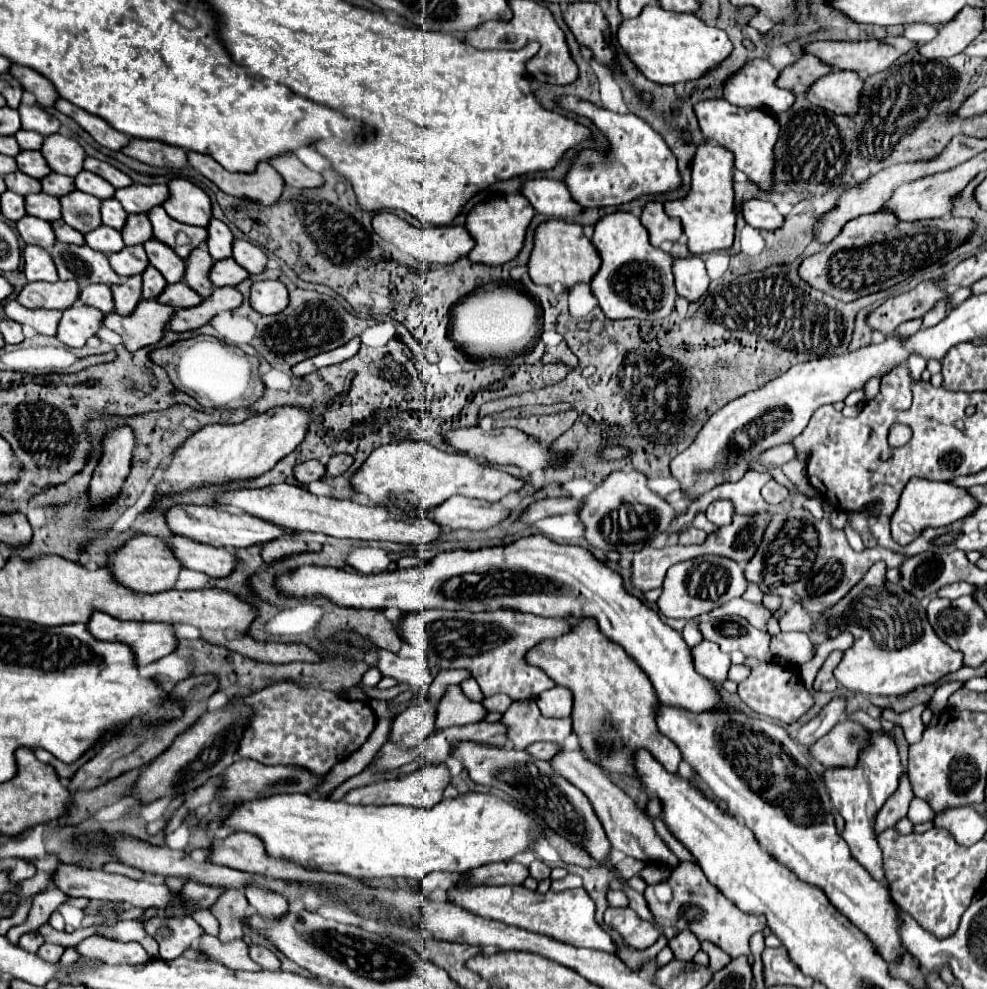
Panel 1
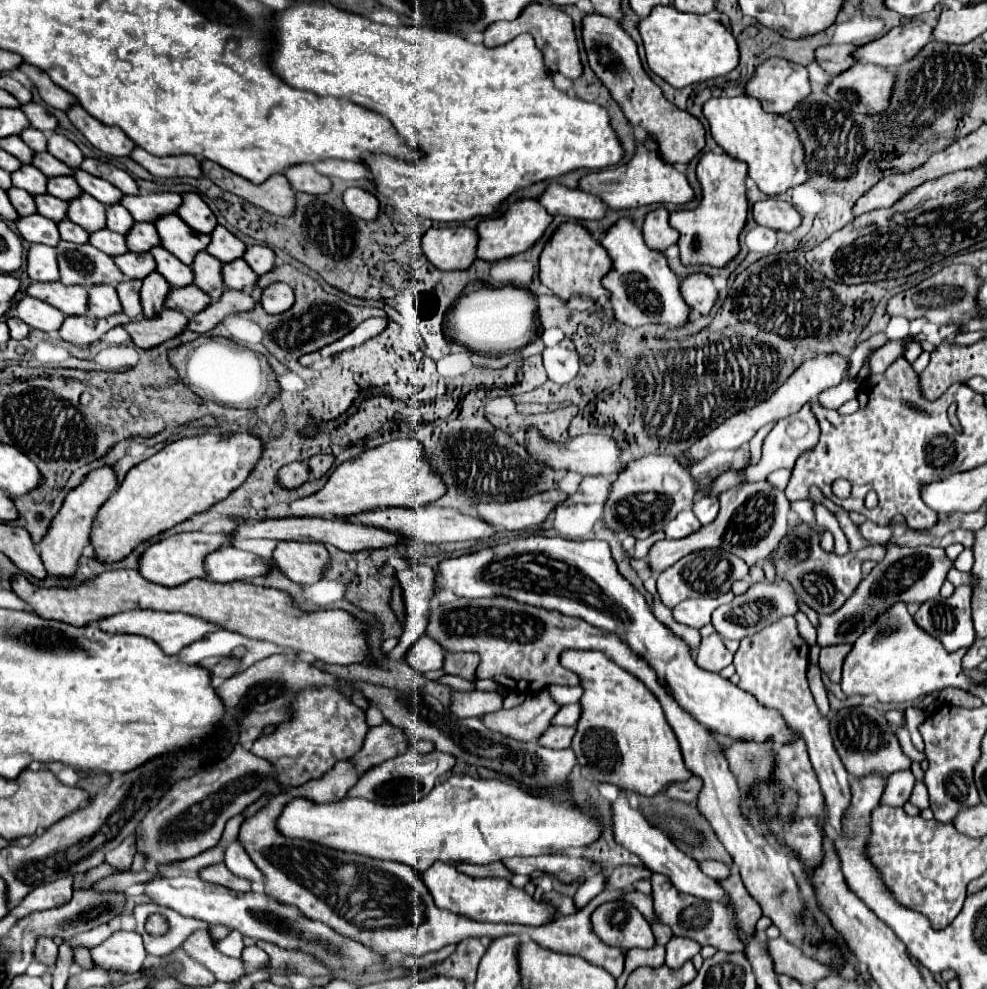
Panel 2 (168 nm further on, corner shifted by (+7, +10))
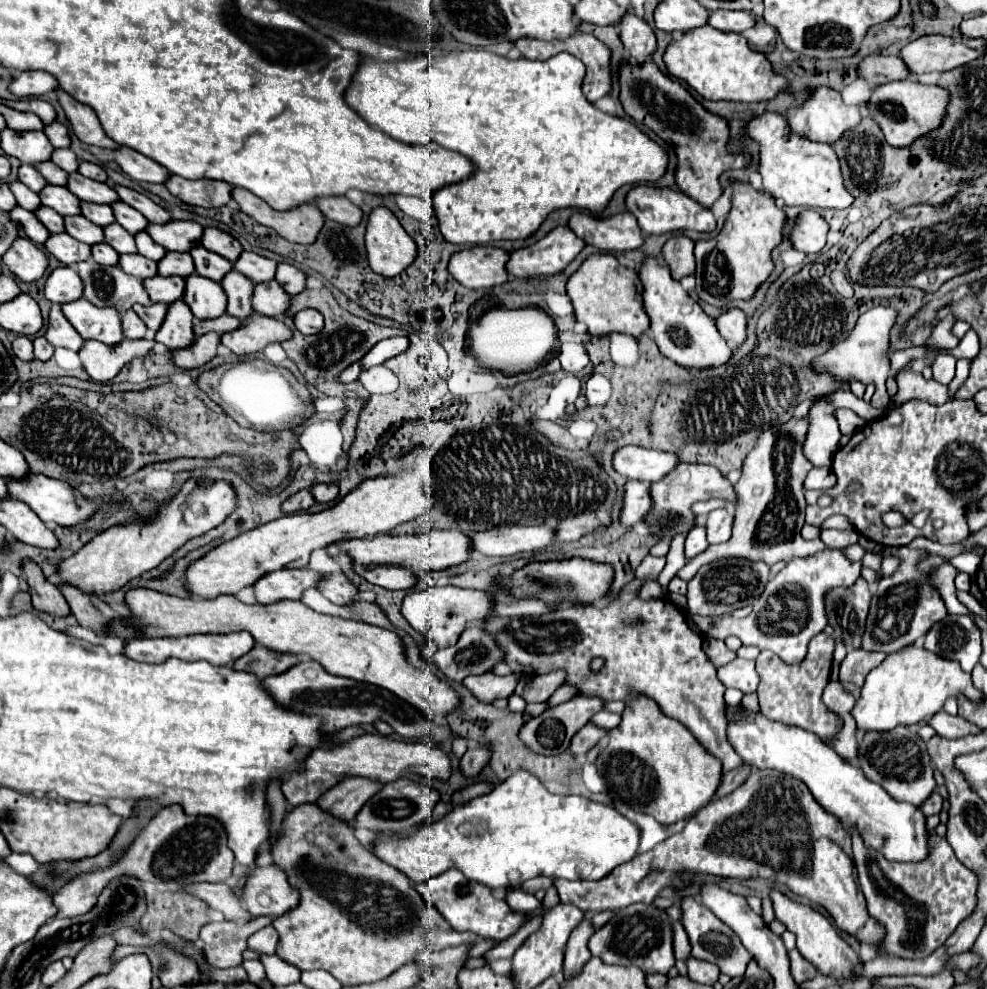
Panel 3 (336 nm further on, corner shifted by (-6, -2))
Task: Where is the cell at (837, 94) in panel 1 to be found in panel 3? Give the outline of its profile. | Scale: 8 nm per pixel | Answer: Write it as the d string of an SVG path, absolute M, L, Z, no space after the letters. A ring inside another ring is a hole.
M901 79L901 81L893 81L893 83L875 87L871 93L871 99L867 103L867 109L869 109L871 119L883 131L885 141L893 147L903 147L903 145L913 143L917 137L929 133L931 129L939 127L939 123L945 115L947 99L949 99L949 91L945 91L943 87Z

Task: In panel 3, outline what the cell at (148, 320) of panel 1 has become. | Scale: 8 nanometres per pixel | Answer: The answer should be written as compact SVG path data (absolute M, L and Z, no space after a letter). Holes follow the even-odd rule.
M205 333L199 335L193 341L193 347L185 347L185 351L171 351L171 361L177 367L183 369L193 369L193 367L201 367L205 365L209 359L213 359L217 355L217 345L219 345L219 333Z

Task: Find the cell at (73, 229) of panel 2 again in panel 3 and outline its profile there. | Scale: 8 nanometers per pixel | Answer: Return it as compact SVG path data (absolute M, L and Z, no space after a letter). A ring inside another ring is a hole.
M107 243L91 245L91 257L99 265L117 265L117 261L119 261L119 253L111 245L107 245Z

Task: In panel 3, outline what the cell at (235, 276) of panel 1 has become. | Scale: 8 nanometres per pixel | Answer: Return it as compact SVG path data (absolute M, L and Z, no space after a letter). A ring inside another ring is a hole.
M273 279L269 283L257 283L253 291L253 309L261 315L279 317L289 307L289 293Z

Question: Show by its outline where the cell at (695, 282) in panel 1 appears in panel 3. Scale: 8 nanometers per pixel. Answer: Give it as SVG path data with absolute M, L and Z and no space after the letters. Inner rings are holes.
M731 307L725 309L717 319L715 319L715 327L721 333L721 337L731 345L737 347L743 343L745 339L745 313L739 307Z

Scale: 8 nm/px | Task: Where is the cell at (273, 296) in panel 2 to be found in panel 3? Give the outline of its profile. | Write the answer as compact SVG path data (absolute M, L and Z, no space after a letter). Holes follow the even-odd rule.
M305 309L305 311L297 311L293 317L295 327L303 333L303 335L311 335L311 333L319 333L323 329L323 315L315 309Z

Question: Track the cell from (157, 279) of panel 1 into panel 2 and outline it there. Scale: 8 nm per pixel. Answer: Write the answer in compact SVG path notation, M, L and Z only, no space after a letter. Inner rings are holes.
M152 273L152 275L148 275L148 279L142 281L140 299L142 299L146 319L152 319L162 311L168 291L170 291L168 281L160 273Z

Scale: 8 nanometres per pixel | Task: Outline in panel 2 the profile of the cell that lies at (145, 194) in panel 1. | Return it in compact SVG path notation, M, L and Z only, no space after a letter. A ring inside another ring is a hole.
M148 193L148 195L126 195L122 205L138 223L156 223L160 217L176 213L182 205L182 197L176 193Z

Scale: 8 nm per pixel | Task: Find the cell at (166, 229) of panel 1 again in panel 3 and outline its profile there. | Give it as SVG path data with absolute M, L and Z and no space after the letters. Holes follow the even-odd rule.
M195 245L193 251L189 251L189 253L195 261L195 271L201 277L207 277L211 281L221 281L223 275L229 273L233 267L233 263L229 263L227 259L221 259L221 255L217 255L217 253L205 251L205 247L201 247L201 245Z

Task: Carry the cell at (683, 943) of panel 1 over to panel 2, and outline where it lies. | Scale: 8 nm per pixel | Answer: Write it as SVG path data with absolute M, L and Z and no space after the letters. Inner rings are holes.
M672 937L666 945L666 965L672 969L682 967L686 961L692 961L692 957L696 953L700 953L702 945L692 941L692 939L680 939L680 937Z

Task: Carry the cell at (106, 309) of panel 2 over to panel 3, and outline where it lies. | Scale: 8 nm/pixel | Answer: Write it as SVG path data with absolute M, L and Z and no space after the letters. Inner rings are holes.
M133 309L125 311L125 315L121 315L121 327L125 331L125 337L127 339L141 339L145 337L145 323L141 323L141 319L137 317L137 313Z

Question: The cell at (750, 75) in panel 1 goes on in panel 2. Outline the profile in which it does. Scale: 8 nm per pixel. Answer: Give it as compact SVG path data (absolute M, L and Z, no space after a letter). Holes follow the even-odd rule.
M772 57L758 67L756 75L746 85L746 93L760 99L764 111L788 115L812 93L808 69L804 65Z

